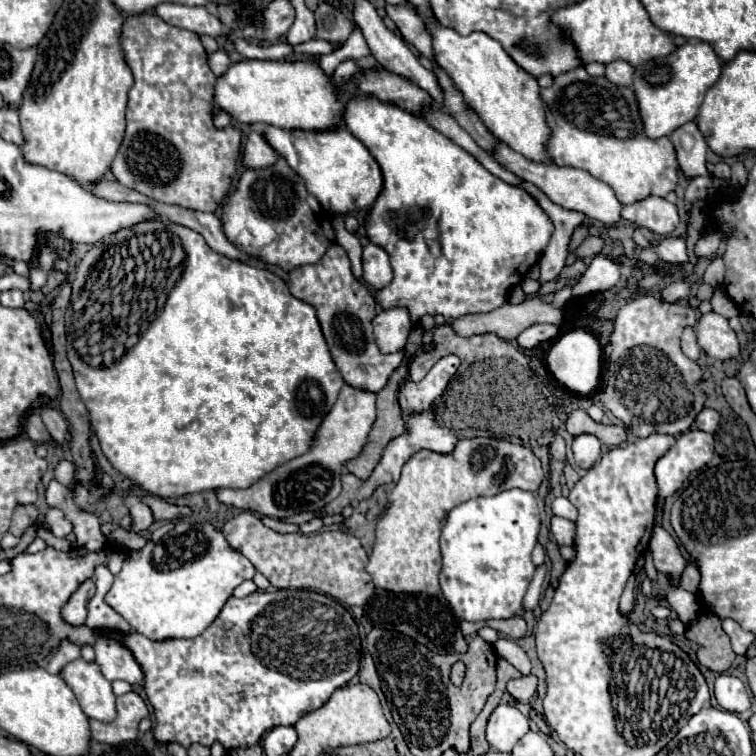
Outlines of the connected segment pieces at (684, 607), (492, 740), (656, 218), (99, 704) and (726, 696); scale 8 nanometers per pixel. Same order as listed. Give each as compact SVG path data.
M677 587L669 589L667 603L679 615L679 619L685 625L691 625L697 619L697 615L699 615L699 605L697 605L695 595L689 593L689 591L685 591L685 589L677 589Z
M499 703L487 721L487 741L503 753L509 753L527 731L529 723L525 715L507 703Z
M647 197L639 203L627 205L625 219L657 235L669 235L679 225L679 211L663 197Z
M77 659L63 669L61 677L73 689L89 719L97 719L101 723L111 723L111 719L115 719L115 695L109 689L109 681L101 675L97 663Z
M721 673L715 679L715 699L725 711L731 713L743 713L751 707L751 697L743 681L729 673Z

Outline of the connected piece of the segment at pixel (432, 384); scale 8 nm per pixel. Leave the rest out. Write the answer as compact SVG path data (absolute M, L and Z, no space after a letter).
M445 355L441 357L429 373L421 381L405 381L405 385L399 391L399 405L405 415L411 413L423 413L433 407L433 403L443 395L447 389L451 377L459 369L459 357L457 355Z

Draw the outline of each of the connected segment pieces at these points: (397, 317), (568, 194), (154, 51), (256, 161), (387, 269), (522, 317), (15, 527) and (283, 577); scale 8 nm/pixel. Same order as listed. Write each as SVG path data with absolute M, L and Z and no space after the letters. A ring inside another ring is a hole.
M405 307L383 309L373 319L375 339L377 339L377 345L383 353L393 353L393 351L405 347L411 327L413 327L413 321L411 321L409 311Z
M499 143L495 147L495 159L509 171L513 171L517 177L531 181L533 185L537 185L553 203L561 205L563 209L571 209L571 211L579 211L583 215L587 215L593 221L601 221L603 225L611 227L615 223L619 223L621 219L621 203L615 197L615 191L611 187L607 187L607 183L591 177L587 171L581 169L573 169L573 167L559 167L555 163L533 163L529 159L525 159L523 155L515 153L513 149L509 149L505 143Z
M141 13L125 19L121 45L133 71L135 85L129 91L127 131L119 153L111 163L115 179L159 203L171 203L195 211L215 211L231 189L241 153L241 133L233 125L225 129L213 125L213 87L217 77L209 69L201 37L193 31L183 31L181 27L163 23L155 13Z
M253 131L247 137L247 145L245 145L245 151L243 151L243 165L251 167L251 169L261 169L261 167L273 165L275 161L277 161L275 149L267 143L263 133Z
M369 243L362 252L363 275L362 279L372 289L383 289L393 279L393 269L389 263L387 251L383 247Z
M529 297L525 299L523 303L519 305L511 305L511 303L505 303L503 307L495 309L495 311L489 311L489 313L479 313L479 315L463 315L459 319L455 319L451 323L451 327L455 329L457 335L461 337L469 337L469 335L477 335L477 333L495 333L499 335L501 339L507 339L507 341L513 341L523 329L535 325L535 323L551 323L551 325L561 325L563 321L563 309L555 307L553 303L547 303L539 297Z
M35 505L17 507L15 513L13 513L13 523L11 523L11 529L9 529L9 531L11 531L15 537L21 537L29 525L39 525Z
M245 511L223 525L223 535L233 549L245 555L255 569L277 589L307 589L335 597L345 605L365 605L373 595L373 581L367 575L367 553L359 539L343 531L321 531L315 535L277 533L261 523L261 519Z

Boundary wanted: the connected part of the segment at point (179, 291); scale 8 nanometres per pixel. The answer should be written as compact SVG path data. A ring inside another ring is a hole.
M139 223L95 243L77 267L71 301L65 313L65 331L67 357L73 367L77 391L89 411L91 425L101 443L103 455L119 473L141 485L147 493L163 499L207 489L245 489L275 467L307 453L311 449L311 435L315 435L315 431L319 429L319 423L337 401L339 389L345 383L327 349L313 305L293 297L289 285L279 275L271 273L269 269L259 269L251 263L233 261L211 251L211 247L197 231L191 231L189 227L177 223Z

